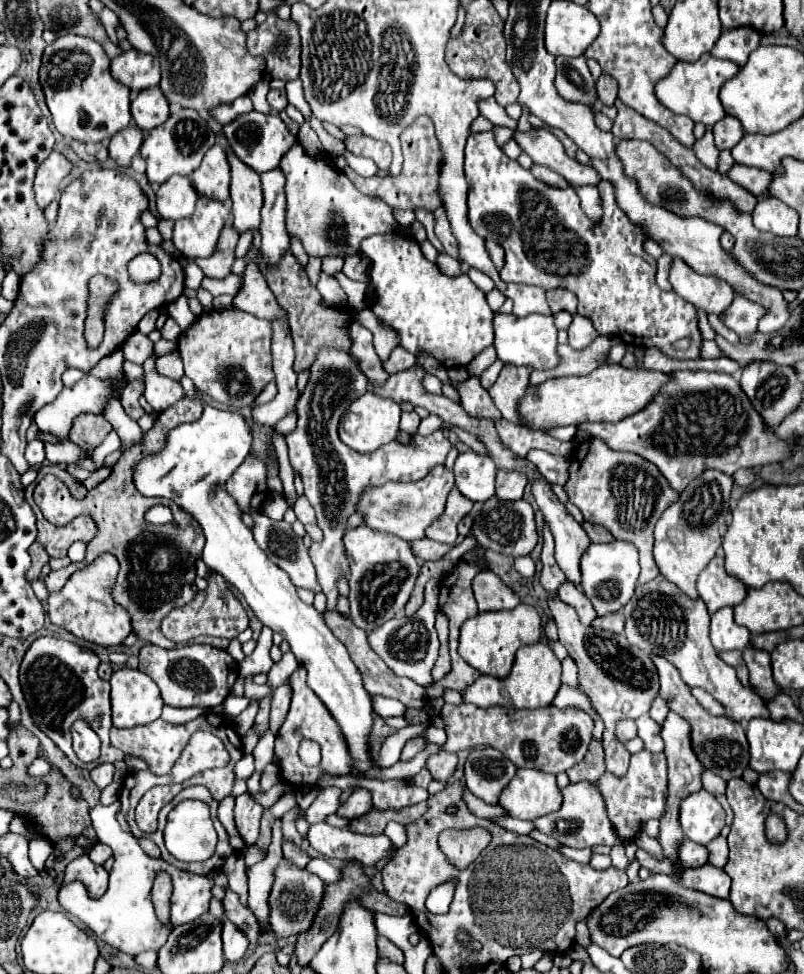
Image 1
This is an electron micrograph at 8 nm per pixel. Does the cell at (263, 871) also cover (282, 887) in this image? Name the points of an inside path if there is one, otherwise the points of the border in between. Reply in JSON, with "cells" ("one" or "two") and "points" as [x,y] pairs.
{"cells":"two","points":[[267,926],[269,921],[269,892],[271,892],[273,882],[275,881],[273,872],[277,864],[284,858]]}

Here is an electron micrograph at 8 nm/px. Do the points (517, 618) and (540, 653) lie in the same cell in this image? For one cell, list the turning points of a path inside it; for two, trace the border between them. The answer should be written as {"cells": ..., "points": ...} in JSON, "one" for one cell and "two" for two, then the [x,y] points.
{"cells":"two","points":[[480,675],[495,676],[495,678],[498,679],[506,678],[511,673],[518,649],[529,644],[536,644],[538,641],[540,641]]}

